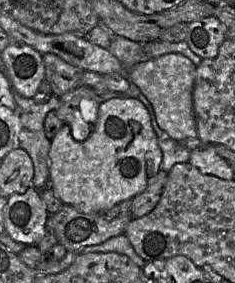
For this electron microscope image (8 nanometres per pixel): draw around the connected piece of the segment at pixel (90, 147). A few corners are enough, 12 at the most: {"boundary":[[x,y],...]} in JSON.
{"boundary":[[136,98],[98,106],[84,141],[51,140],[50,187],[98,214],[161,170],[150,114]]}

